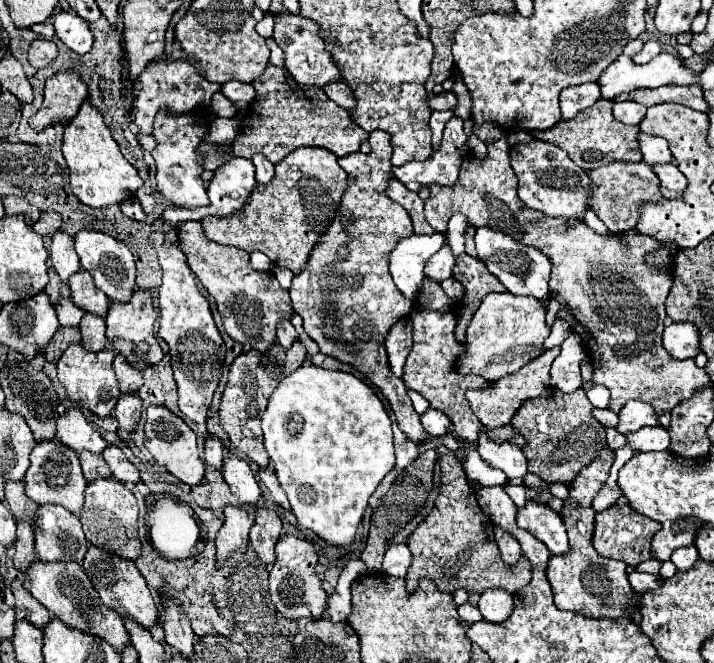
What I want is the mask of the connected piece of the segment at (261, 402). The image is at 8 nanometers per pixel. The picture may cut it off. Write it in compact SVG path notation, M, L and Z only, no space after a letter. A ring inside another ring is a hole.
M297 339L291 349L283 349L279 343L271 345L267 353L255 353L253 349L249 353L241 353L233 359L231 369L229 369L229 379L221 397L221 407L219 407L219 417L221 417L221 427L227 431L231 445L249 461L253 461L259 467L269 465L267 451L263 447L263 435L261 435L261 415L267 407L271 391L277 387L279 381L283 381L289 373L299 369L303 361L307 359L307 349L305 345Z

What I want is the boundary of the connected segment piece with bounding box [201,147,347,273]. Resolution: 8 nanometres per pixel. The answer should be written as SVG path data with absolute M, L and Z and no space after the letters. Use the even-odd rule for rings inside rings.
M299 147L275 165L271 183L257 185L251 201L233 217L205 217L205 235L221 245L239 247L247 253L261 251L273 265L283 265L299 273L309 259L311 249L329 227L339 199L347 189L347 173L339 167L337 157L321 147Z

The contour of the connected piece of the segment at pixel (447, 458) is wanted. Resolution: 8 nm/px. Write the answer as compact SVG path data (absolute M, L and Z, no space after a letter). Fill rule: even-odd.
M453 453L439 455L439 467L441 487L439 497L435 501L435 509L407 537L407 545L413 555L413 561L405 577L407 589L413 591L421 577L429 577L437 583L441 591L451 593L461 587L467 587L469 593L483 593L491 587L503 587L509 593L517 593L531 581L531 563L523 555L515 565L507 565L501 559L499 547L495 545L491 533L491 519L485 517L485 513L481 513L475 491L469 487L467 477L461 469L461 461Z

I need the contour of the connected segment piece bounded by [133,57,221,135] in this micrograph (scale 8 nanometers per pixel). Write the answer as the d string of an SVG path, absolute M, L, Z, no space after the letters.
M159 57L155 59L151 65L147 65L147 69L137 77L135 81L137 85L137 99L135 99L135 125L139 127L139 135L149 135L153 129L153 119L157 115L157 109L161 109L163 105L167 105L171 109L173 115L177 113L185 113L191 111L199 105L209 105L213 93L221 91L219 83L211 83L207 81L193 65L187 57L181 59L167 59L167 57Z

